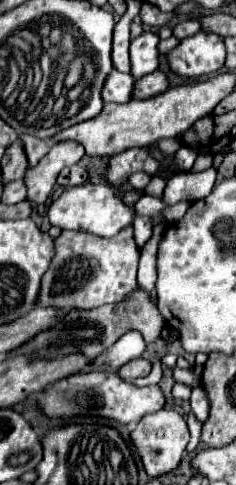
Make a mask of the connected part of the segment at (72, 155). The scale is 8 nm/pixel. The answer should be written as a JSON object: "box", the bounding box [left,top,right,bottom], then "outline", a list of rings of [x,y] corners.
{"box":[24,142,84,210],"outline":[[[58,142],[50,152],[36,164],[30,166],[24,174],[24,184],[28,190],[26,200],[34,202],[38,210],[44,208],[44,202],[50,198],[56,178],[62,168],[76,164],[84,156],[84,148],[76,142]]]}

